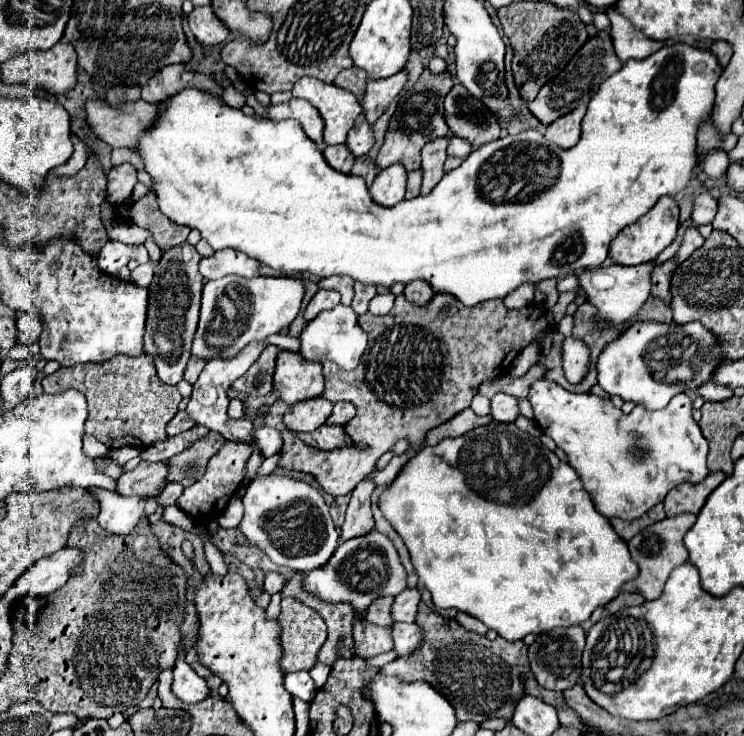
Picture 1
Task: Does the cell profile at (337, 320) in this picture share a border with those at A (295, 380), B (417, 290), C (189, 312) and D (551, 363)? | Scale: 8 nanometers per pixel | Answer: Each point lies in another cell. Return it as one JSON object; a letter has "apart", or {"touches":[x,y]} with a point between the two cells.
{"A":{"touches":[308,359]},"B":"apart","C":"apart","D":{"touches":[360,357]}}

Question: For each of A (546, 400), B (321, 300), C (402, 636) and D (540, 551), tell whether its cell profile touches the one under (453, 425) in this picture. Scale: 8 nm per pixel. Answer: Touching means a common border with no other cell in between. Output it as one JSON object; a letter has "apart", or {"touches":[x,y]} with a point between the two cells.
{"A":"apart","B":"apart","C":"apart","D":{"touches":[459,435]}}

